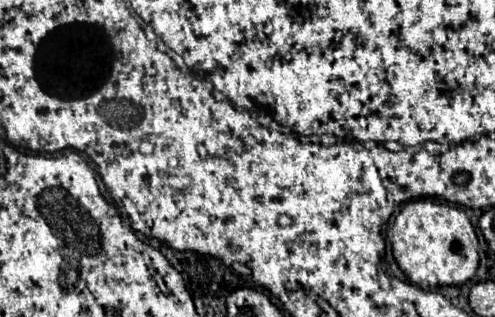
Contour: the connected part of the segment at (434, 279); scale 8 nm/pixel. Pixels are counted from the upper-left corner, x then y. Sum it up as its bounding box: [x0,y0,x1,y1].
[392,199,479,287]

